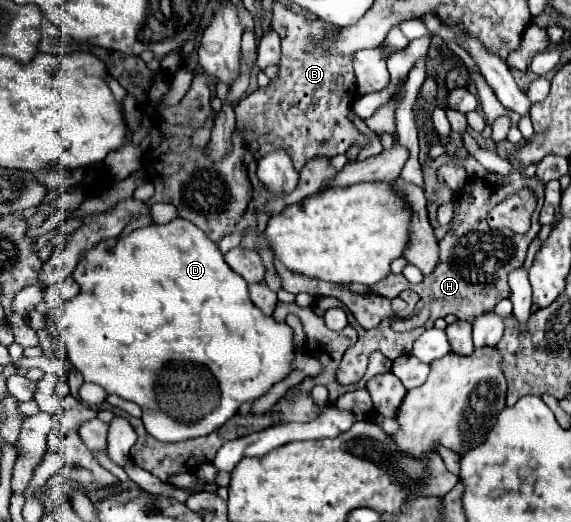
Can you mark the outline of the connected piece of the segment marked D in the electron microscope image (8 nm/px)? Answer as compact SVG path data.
M172 219L166 225L148 225L142 229L136 229L128 235L120 235L114 237L110 241L100 241L96 245L96 249L90 249L90 253L86 253L86 257L82 257L82 261L78 263L78 267L74 269L72 275L74 281L80 285L80 293L78 297L70 299L66 305L62 307L50 307L46 303L46 287L50 285L42 285L43 301L36 307L39 312L44 312L45 321L56 322L58 327L58 335L64 339L68 359L74 369L84 377L86 383L96 383L100 385L108 395L118 395L122 399L134 401L136 405L140 405L142 409L142 421L146 431L162 441L162 443L182 443L194 437L204 437L210 431L216 431L218 427L222 427L244 401L252 401L262 397L274 383L278 383L280 379L284 379L290 373L290 363L294 357L294 347L292 347L292 329L286 323L276 323L272 317L264 317L260 313L260 309L254 307L254 303L248 297L248 283L244 277L238 277L230 265L226 265L218 245L214 241L210 241L210 237L206 237L206 233L202 233L202 229L198 229L196 225L190 225L190 221L186 219Z

